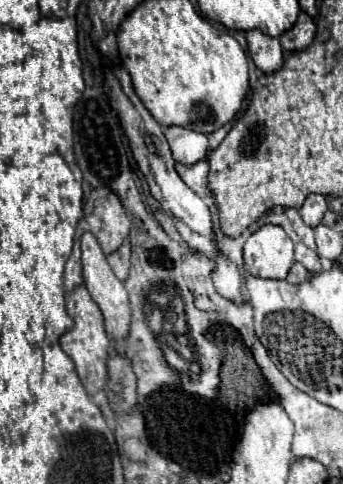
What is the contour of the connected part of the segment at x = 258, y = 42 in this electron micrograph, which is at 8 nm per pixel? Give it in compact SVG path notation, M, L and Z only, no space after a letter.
M250 29L246 31L246 41L248 41L248 51L254 59L254 65L264 71L264 73L274 73L282 65L282 47L280 41L258 31Z

